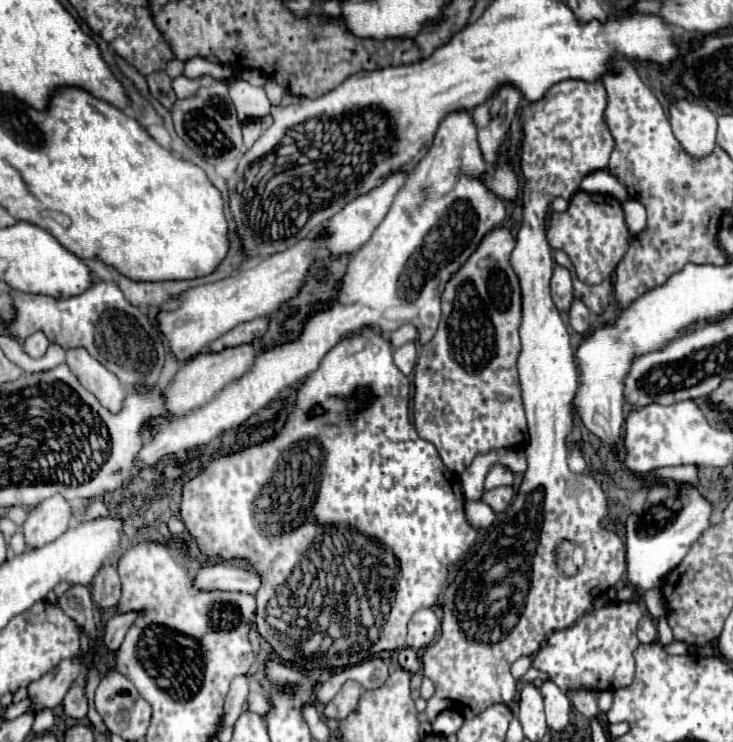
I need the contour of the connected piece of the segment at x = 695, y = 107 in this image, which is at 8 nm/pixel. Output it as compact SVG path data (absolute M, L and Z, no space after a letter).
M670 100L668 120L682 148L698 158L708 156L716 146L716 114L692 100Z

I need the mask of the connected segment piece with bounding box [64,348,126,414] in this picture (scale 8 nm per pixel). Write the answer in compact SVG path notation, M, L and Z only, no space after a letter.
M84 348L68 350L64 362L72 370L72 374L80 380L80 384L88 392L92 392L104 408L108 408L112 414L120 412L122 400L126 396L126 388L112 372L108 372L108 368L104 368Z

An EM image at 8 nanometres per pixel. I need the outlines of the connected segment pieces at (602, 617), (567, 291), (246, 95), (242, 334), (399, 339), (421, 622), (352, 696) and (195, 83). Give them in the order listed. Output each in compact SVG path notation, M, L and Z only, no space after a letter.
M636 600L594 608L574 626L550 634L546 644L534 656L534 668L548 674L564 692L578 688L598 692L624 688L634 678L634 650L640 644L636 638L636 626L642 616L644 610Z
M558 264L554 266L554 274L550 280L550 292L552 292L552 300L554 300L556 308L566 312L574 300L572 280L570 280L570 272Z
M234 78L228 82L228 91L240 122L246 122L248 118L264 118L270 112L270 100L262 88L256 88L242 78Z
M256 318L244 324L238 324L236 328L232 328L230 332L226 332L224 336L220 336L218 340L214 340L210 344L212 352L222 352L228 346L240 346L240 344L248 344L252 342L252 338L264 336L264 332L268 330L268 320L266 318Z
M404 324L404 326L400 326L398 330L394 330L394 332L390 334L390 342L392 342L394 348L398 348L398 346L410 342L410 340L416 340L416 336L418 336L416 326L414 326L414 324Z
M420 610L408 622L408 640L406 640L406 644L410 648L420 650L434 640L438 630L440 630L440 620L436 618L436 614L432 610Z
M346 682L340 692L334 696L332 702L326 704L326 716L328 718L346 718L356 706L358 706L358 698L364 692L364 686L360 686L358 682Z
M178 76L178 78L174 78L174 80L172 80L172 88L174 88L174 92L176 92L176 96L178 96L178 98L194 96L194 94L196 94L196 90L200 88L200 78L190 80L190 78L186 78L186 76Z

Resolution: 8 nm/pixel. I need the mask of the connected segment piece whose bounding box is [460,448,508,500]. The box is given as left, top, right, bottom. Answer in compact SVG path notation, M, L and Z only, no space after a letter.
M496 448L492 452L476 456L474 462L460 474L460 484L466 500L480 500L484 492L484 480L496 464L508 466L508 448Z

